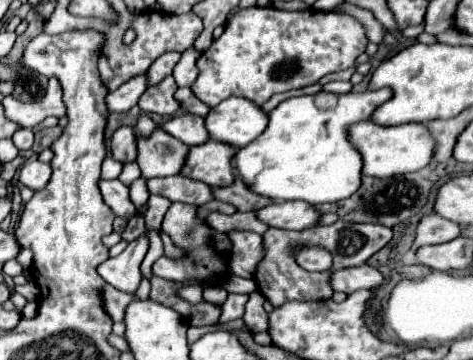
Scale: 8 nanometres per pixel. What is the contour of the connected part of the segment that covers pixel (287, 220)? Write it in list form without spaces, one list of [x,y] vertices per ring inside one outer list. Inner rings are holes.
[[[283,201],[283,203],[271,203],[271,207],[261,207],[261,211],[255,211],[257,219],[263,219],[269,227],[277,229],[307,229],[313,227],[319,219],[319,213],[303,201]]]

